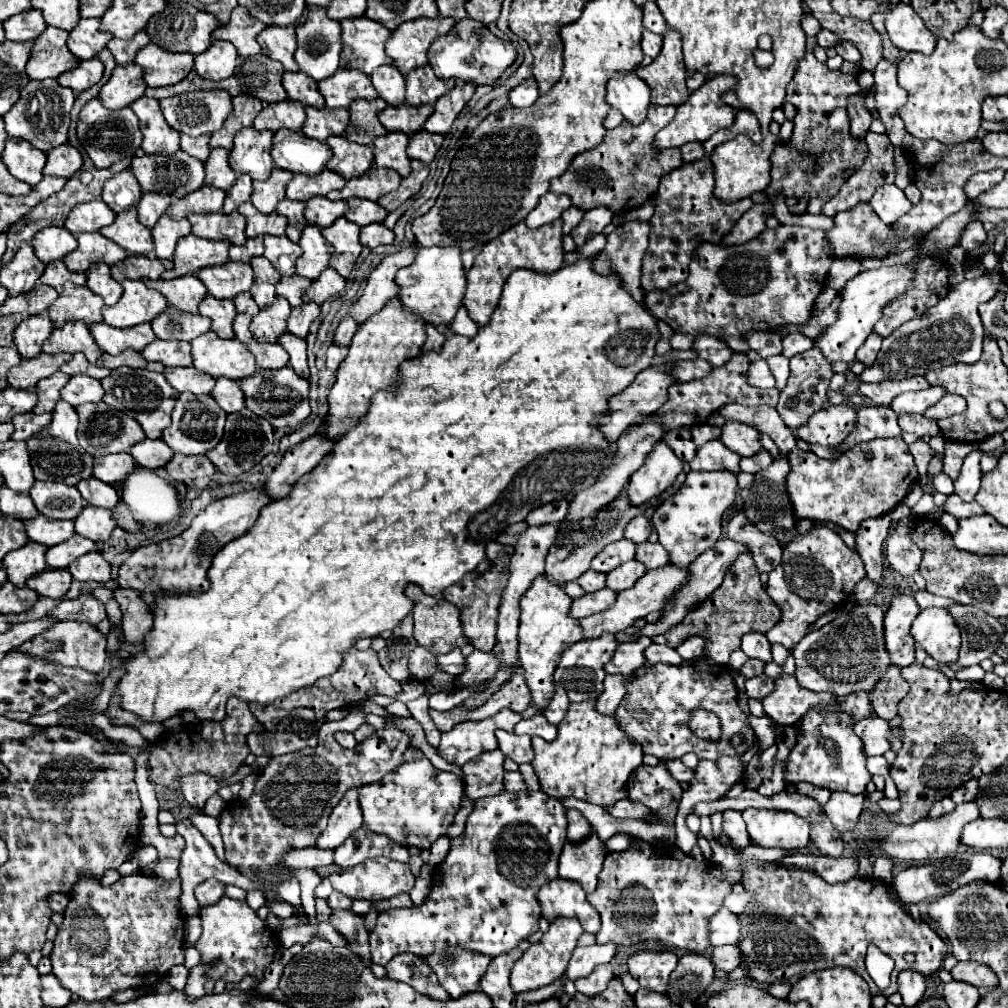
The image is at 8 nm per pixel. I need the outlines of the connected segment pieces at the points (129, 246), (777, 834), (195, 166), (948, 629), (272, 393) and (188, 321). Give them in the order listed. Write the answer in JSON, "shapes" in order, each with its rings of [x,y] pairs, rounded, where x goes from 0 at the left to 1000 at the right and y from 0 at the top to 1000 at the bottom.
{"shapes":[[[[130,205],[114,215],[114,219],[100,227],[100,233],[120,243],[130,253],[148,253],[152,249],[150,229],[136,219],[136,207]]],[[[739,803],[737,813],[749,838],[773,840],[779,844],[791,844],[803,838],[803,816],[789,807]]],[[[182,150],[170,154],[138,152],[132,156],[130,170],[142,189],[166,191],[170,195],[182,195],[199,188],[203,178],[201,162]]],[[[924,602],[914,606],[904,620],[904,630],[930,658],[943,660],[949,656],[953,630],[951,624],[947,624],[947,616],[943,616],[936,604]]],[[[287,362],[275,368],[269,366],[255,366],[251,372],[241,374],[237,378],[241,390],[243,390],[243,402],[255,410],[257,414],[265,414],[271,424],[295,424],[301,420],[307,410],[307,378],[297,374]]],[[[166,305],[162,311],[150,318],[152,328],[158,336],[178,336],[178,338],[191,338],[193,334],[207,328],[207,318],[201,313],[182,311],[174,305]]]]}

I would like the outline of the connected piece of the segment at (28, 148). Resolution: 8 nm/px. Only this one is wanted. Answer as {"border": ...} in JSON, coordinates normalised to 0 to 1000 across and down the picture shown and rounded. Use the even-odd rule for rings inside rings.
{"border":[[[7,138],[5,144],[5,166],[7,170],[29,184],[37,184],[41,180],[41,170],[45,164],[45,152],[35,148],[29,140],[19,140],[19,138]]]}

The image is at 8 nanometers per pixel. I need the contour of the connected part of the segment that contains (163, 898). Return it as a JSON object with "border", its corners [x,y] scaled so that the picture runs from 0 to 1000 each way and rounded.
{"border":[[[144,866],[120,870],[110,880],[80,872],[70,886],[51,945],[53,967],[86,995],[108,993],[114,983],[160,973],[172,957],[184,953],[184,916],[180,912],[180,870],[162,872]]]}

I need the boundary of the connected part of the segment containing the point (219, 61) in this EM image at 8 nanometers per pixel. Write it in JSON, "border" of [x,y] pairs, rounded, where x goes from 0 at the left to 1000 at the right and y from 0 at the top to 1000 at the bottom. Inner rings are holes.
{"border":[[[211,41],[209,49],[193,57],[193,70],[201,78],[219,80],[231,74],[235,49],[227,41]]]}

